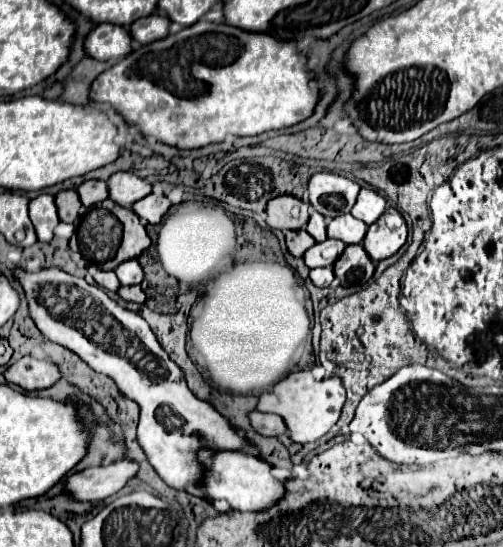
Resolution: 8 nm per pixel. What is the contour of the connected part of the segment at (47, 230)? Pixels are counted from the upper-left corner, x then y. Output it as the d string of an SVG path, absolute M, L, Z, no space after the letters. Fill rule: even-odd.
M38 195L30 201L30 221L34 223L38 241L48 243L52 239L54 227L60 223L52 195Z

